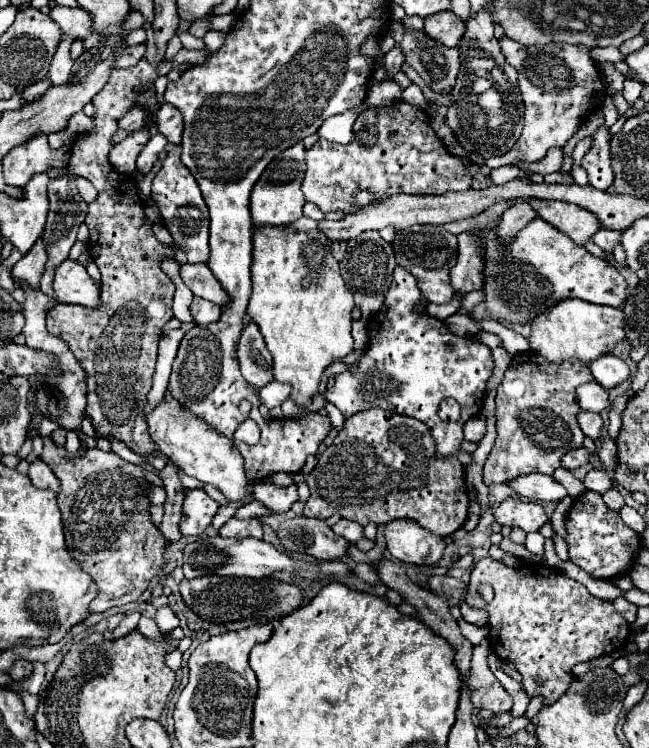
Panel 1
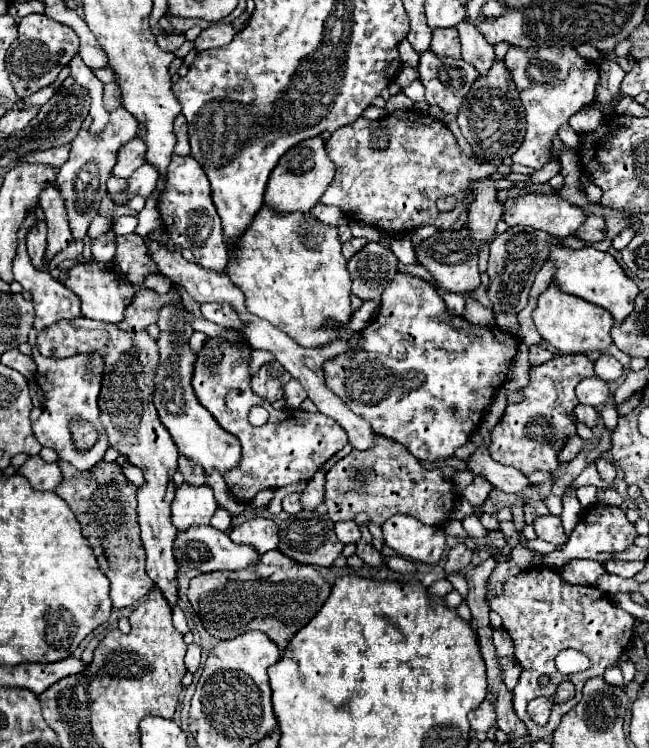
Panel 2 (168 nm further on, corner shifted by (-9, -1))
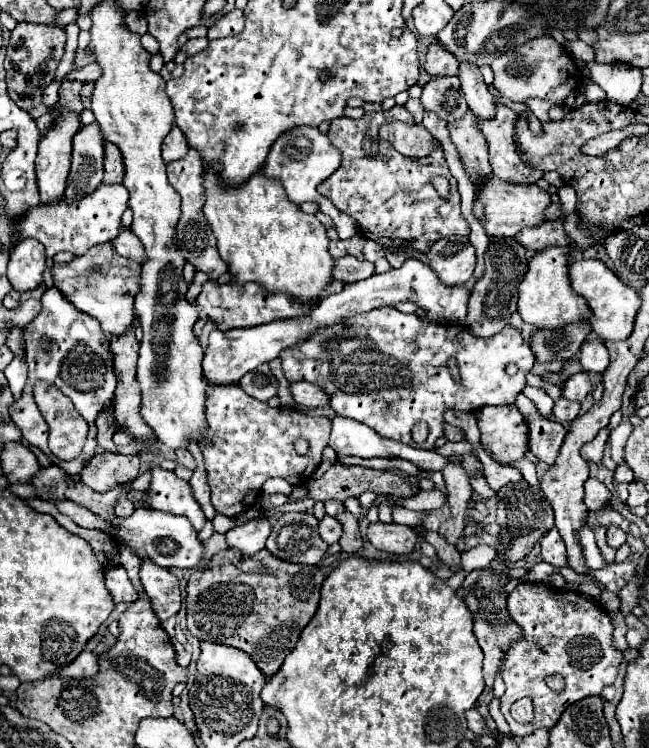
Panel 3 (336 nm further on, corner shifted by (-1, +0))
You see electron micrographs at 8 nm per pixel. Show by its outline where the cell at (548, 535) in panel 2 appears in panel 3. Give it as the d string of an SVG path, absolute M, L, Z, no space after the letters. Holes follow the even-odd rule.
M553 528L541 538L541 556L545 562L553 564L555 568L565 566L567 554L565 554L565 544L563 538L559 538L559 532Z

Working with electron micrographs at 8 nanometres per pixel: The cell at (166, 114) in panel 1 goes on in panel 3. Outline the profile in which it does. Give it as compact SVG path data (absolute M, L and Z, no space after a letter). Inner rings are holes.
M173 124L171 132L163 140L163 160L165 162L179 160L179 158L183 158L183 154L187 154L187 150L189 150L189 146L187 146L183 132L179 130L177 124Z

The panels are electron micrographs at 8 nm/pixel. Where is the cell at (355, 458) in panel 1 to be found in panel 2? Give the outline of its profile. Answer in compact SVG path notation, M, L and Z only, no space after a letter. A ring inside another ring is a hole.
M377 435L371 451L351 451L345 459L335 463L327 473L325 483L325 505L333 521L353 519L357 513L369 513L371 521L383 525L391 515L411 515L425 525L443 527L447 517L457 505L453 483L447 481L455 469L423 469L419 461L397 441Z

